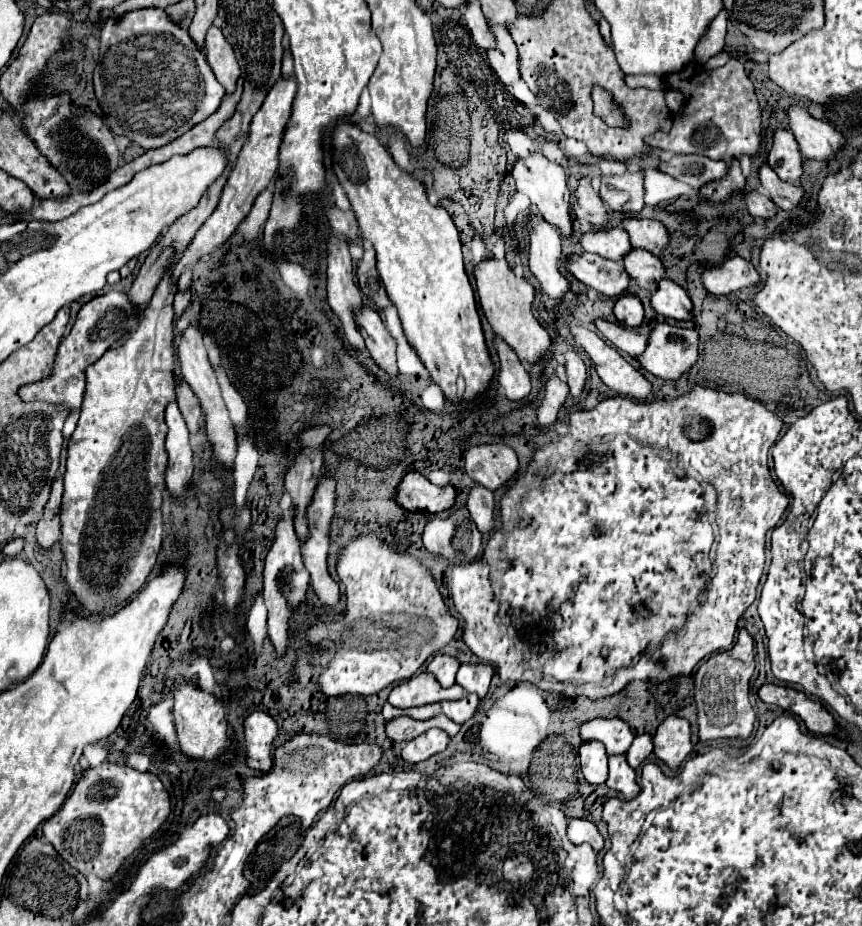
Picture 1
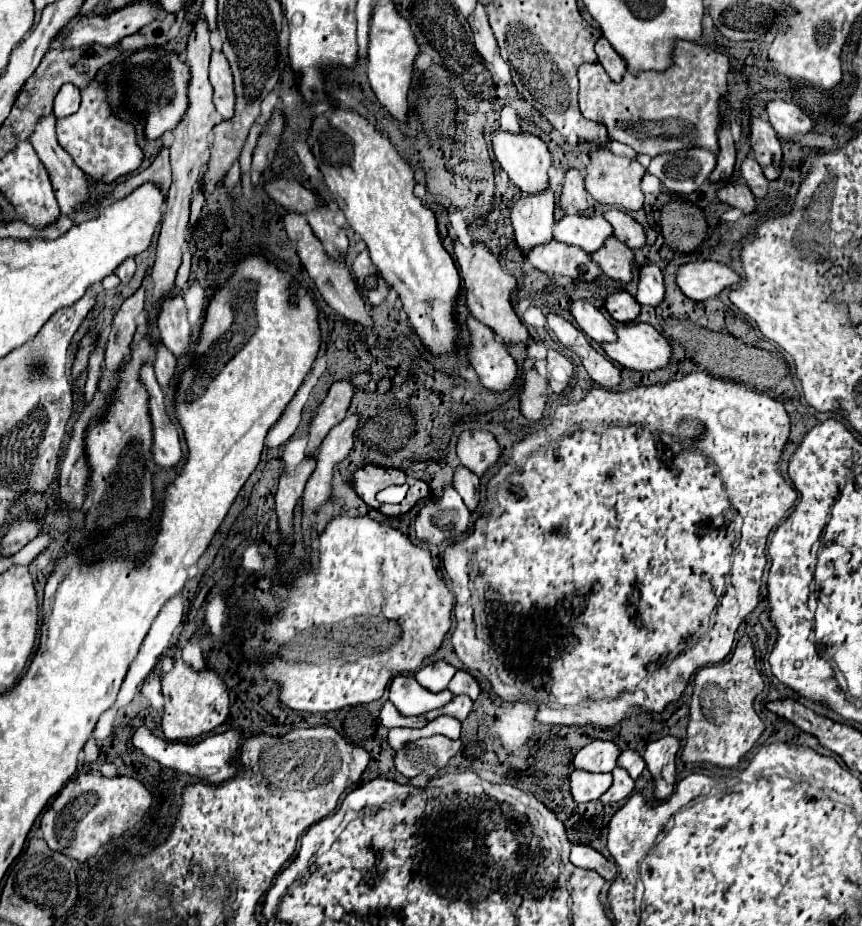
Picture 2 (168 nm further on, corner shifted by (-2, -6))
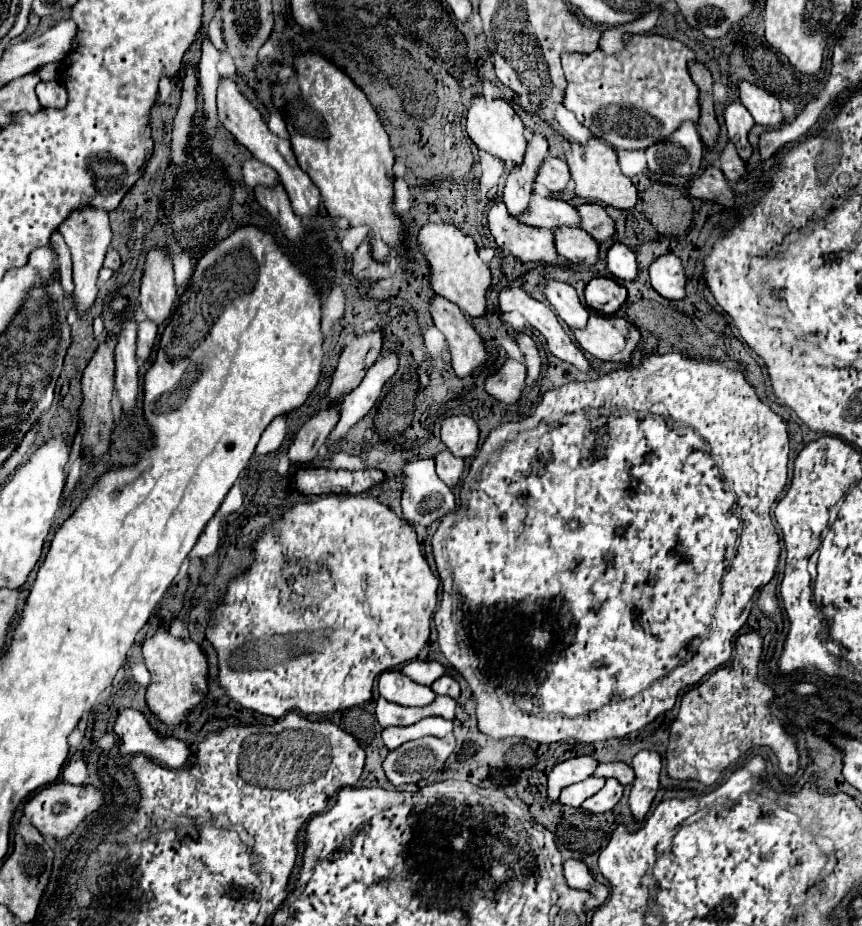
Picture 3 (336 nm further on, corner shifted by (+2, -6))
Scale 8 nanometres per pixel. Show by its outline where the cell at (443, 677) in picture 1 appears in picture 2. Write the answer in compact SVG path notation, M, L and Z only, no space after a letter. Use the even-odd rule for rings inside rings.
M440 660L438 666L436 664L430 664L430 666L424 666L420 668L414 678L418 680L418 684L422 684L424 688L428 688L430 692L440 692L448 686L450 678L456 674L456 668L450 666L448 662Z

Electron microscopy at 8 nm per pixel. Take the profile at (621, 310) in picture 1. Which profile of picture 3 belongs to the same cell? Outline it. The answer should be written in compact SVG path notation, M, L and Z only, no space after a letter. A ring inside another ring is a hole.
M594 278L584 290L586 304L598 314L612 316L626 302L626 288L610 278Z

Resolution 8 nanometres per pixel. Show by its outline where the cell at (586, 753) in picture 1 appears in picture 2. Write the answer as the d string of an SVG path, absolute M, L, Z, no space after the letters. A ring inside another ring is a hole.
M572 772L570 774L570 794L576 802L598 800L612 784L610 774L592 774L592 772Z

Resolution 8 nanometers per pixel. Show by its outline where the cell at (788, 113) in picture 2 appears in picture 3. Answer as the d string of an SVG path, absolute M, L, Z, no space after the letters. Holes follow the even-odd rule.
M740 82L738 90L740 90L740 102L750 110L756 124L774 128L784 122L780 102L772 94L768 94L766 90L762 90L754 84L748 84L748 82Z

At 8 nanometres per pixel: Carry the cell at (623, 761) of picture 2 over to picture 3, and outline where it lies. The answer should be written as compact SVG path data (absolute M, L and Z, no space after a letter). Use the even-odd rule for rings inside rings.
M606 762L606 764L598 764L594 776L616 778L626 786L626 784L630 784L634 780L634 768L624 764L624 762Z

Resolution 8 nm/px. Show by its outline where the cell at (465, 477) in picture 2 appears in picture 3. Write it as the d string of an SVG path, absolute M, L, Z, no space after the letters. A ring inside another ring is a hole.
M448 450L440 452L436 456L436 472L438 476L442 478L442 482L448 486L448 488L456 488L460 486L462 482L462 474L464 474L464 460L462 458L456 458L452 456Z

